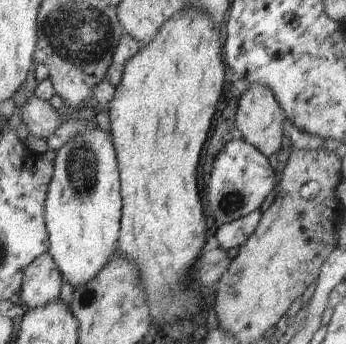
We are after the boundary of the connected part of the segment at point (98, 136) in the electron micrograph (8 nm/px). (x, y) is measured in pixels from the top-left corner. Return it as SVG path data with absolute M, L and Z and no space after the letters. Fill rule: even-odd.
M98 126L88 127L84 133L76 135L73 141L66 143L56 153L54 175L44 203L50 245L48 253L56 263L63 281L70 283L73 289L76 289L92 281L102 271L102 267L110 263L110 257L117 251L123 207L119 169L111 133L104 133Z

